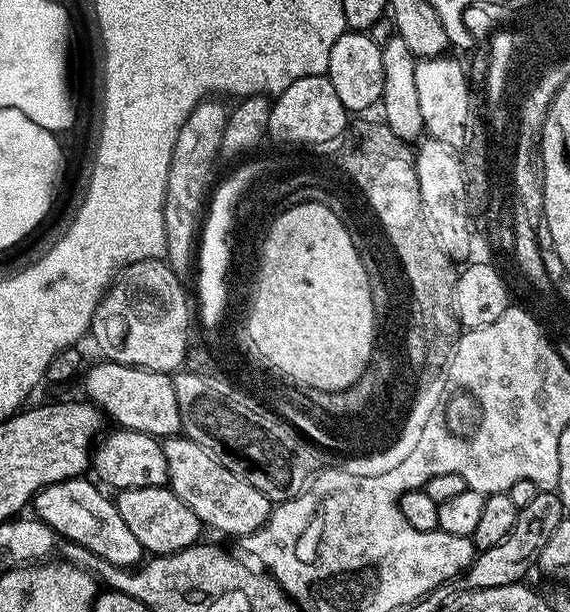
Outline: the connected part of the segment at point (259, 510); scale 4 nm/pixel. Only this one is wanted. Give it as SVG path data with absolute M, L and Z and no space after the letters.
M184 435L167 437L162 441L162 450L168 463L168 488L202 520L207 530L219 529L230 537L246 539L266 524L272 508L270 498L240 475L228 471L228 467L216 463L200 443L192 443Z

